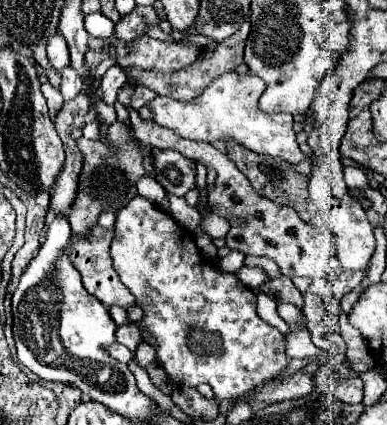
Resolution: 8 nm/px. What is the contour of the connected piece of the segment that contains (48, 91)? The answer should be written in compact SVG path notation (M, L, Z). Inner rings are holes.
M49 82L41 85L41 91L47 101L49 116L54 122L58 112L61 110L64 104L64 99L60 94L60 91L53 88Z

